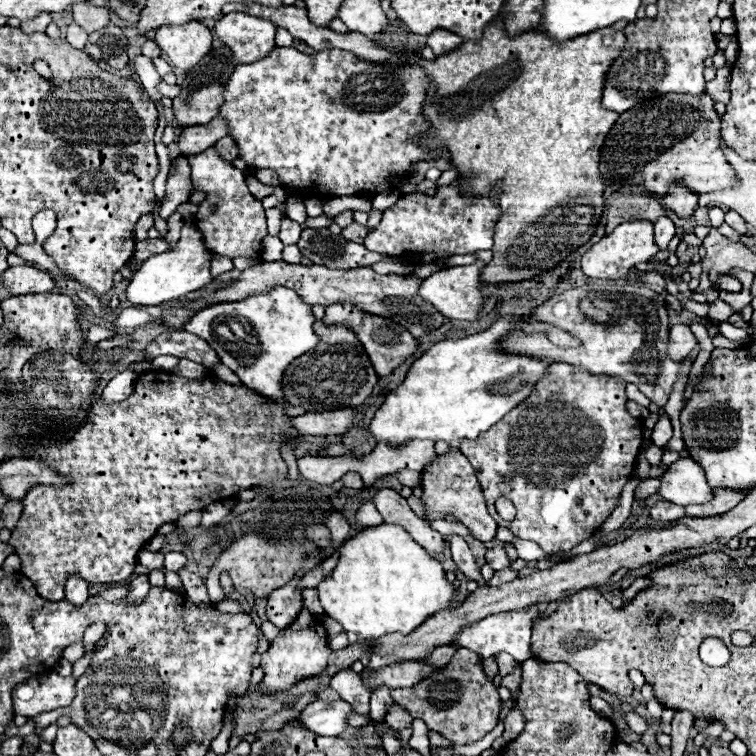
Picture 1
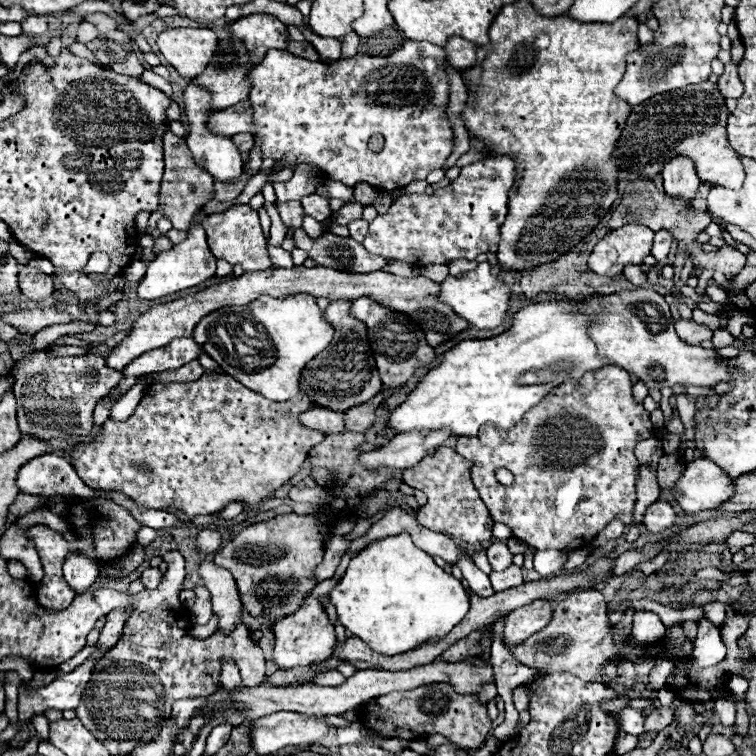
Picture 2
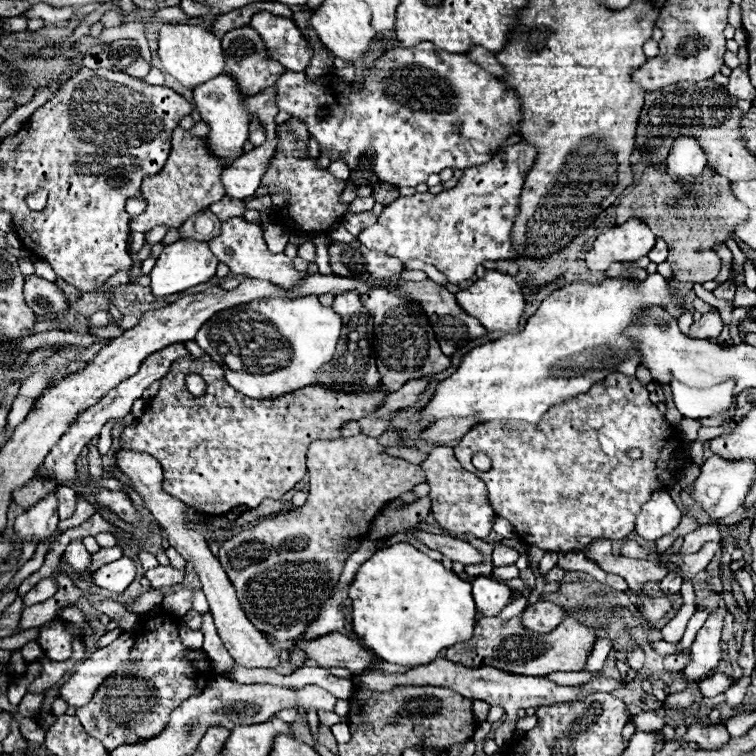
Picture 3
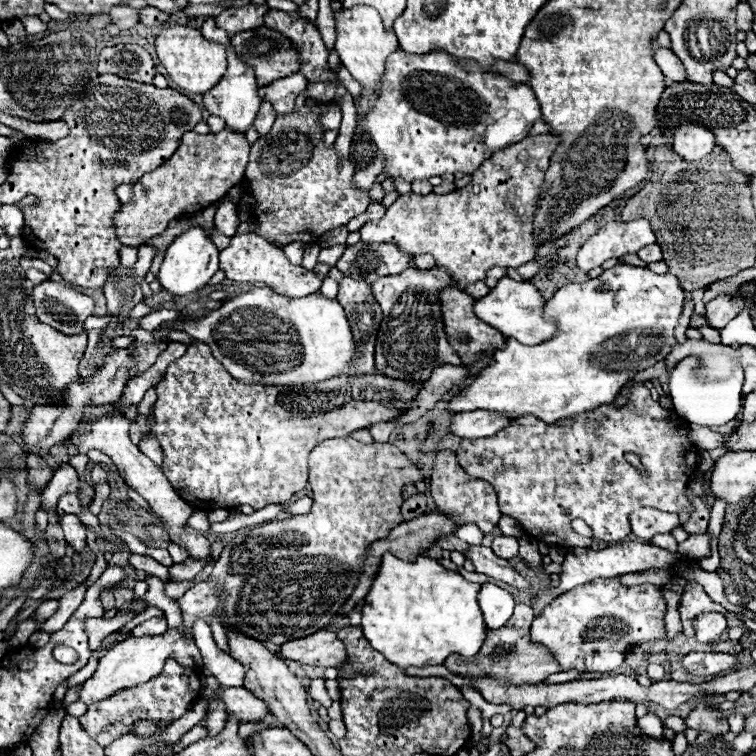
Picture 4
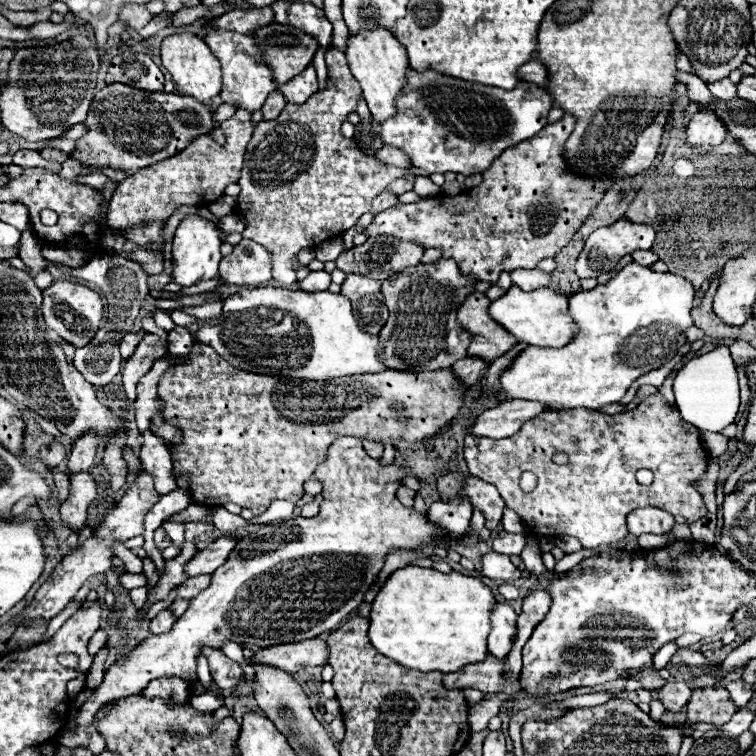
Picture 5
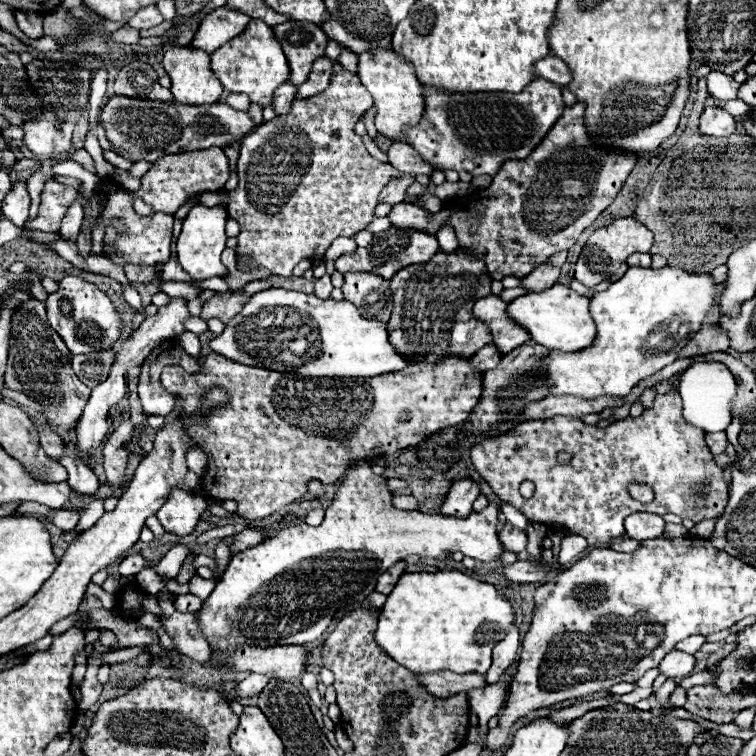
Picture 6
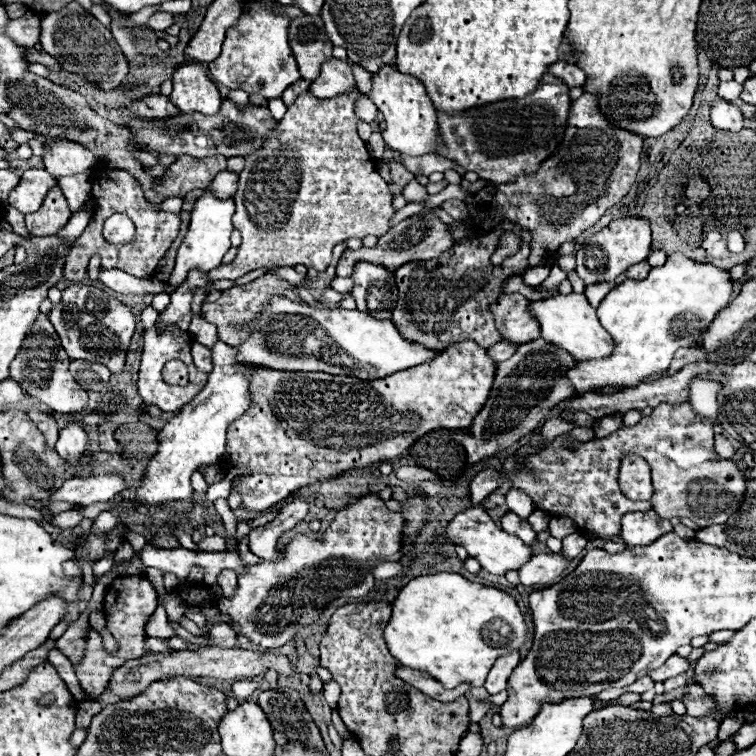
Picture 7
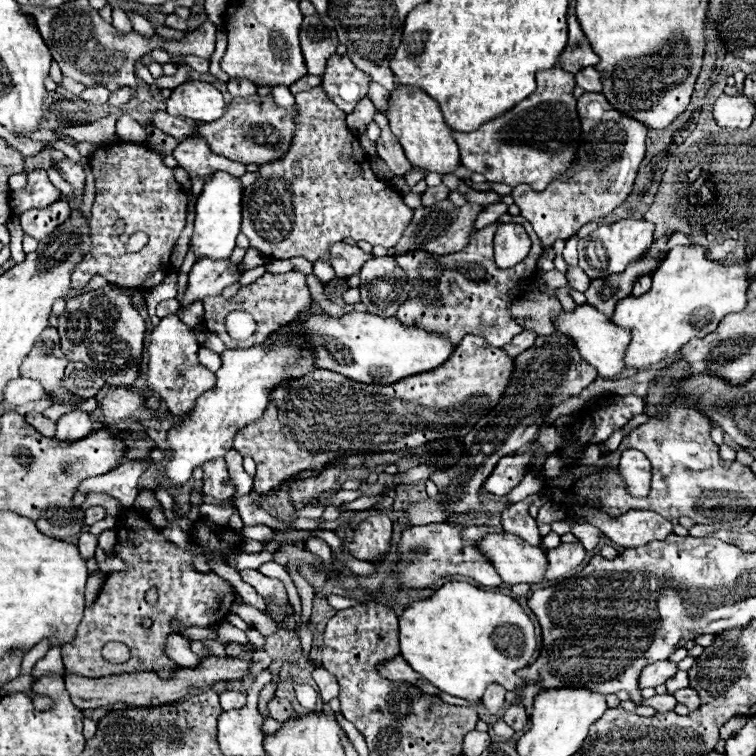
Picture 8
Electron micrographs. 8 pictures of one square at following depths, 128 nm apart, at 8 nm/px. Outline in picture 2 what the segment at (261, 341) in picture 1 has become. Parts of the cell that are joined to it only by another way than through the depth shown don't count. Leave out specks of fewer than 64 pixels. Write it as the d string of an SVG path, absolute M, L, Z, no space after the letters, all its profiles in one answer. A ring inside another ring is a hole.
M296 294L282 300L260 296L248 306L224 306L204 316L194 328L194 340L226 374L272 402L286 402L300 394L300 374L306 362L330 346L332 334L334 326L328 324L316 306L316 298L310 294Z

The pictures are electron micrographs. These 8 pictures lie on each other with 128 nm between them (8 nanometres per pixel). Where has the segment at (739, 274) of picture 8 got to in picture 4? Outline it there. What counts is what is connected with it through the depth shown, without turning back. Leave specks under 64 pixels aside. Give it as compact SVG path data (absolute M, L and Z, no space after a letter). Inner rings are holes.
M616 264L604 270L598 278L580 284L568 284L560 288L546 306L546 318L558 322L558 332L552 340L524 346L512 338L506 340L506 348L494 352L492 362L476 376L472 386L464 388L456 398L452 398L452 412L472 412L472 410L492 410L508 416L532 414L548 424L560 418L582 414L604 404L612 404L620 388L632 380L636 372L642 372L656 362L664 360L666 354L676 344L674 328L678 326L680 314L684 310L684 290L672 274L656 274L648 268Z

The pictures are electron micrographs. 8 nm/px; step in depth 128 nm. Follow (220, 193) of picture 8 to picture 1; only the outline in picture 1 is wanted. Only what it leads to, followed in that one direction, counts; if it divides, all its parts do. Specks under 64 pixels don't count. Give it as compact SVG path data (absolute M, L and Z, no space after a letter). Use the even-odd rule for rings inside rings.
M186 224L181 230L180 242L176 244L174 250L150 256L148 260L142 262L142 266L134 272L126 288L126 296L134 306L156 306L180 298L212 282L210 260L212 260L212 252L204 246L200 230L196 230L194 224Z

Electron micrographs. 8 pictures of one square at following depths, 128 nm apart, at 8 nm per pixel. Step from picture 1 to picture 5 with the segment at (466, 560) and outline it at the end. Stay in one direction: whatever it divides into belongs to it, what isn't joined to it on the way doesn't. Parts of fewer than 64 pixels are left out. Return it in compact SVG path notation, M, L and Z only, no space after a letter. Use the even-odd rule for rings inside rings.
M496 602L496 610L492 612L492 632L488 636L488 652L504 660L516 636L516 612L506 602Z

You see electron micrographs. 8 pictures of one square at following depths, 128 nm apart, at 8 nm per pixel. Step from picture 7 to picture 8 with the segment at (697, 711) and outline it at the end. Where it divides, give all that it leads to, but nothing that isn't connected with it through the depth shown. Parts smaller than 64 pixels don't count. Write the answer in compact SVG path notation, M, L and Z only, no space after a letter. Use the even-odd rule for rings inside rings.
M692 688L676 690L676 692L674 692L674 698L676 698L680 704L688 706L688 710L690 710L690 712L694 712L694 710L698 710L698 708L700 708L700 698L698 698L696 690L692 690Z

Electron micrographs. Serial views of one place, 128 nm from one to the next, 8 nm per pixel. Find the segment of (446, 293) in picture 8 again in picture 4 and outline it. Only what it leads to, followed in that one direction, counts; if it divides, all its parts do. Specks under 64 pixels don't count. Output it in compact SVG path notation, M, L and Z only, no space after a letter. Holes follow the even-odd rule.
M434 266L430 270L408 268L372 284L372 292L384 312L376 338L376 370L396 380L422 382L428 380L438 366L462 364L444 332L442 306L438 300L438 294L450 286L456 286L456 280L442 266Z

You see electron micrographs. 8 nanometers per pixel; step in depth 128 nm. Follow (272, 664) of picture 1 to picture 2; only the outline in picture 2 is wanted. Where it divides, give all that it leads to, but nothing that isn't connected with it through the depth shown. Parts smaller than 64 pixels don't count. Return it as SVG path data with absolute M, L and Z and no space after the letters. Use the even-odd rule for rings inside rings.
M340 580L320 582L320 586L314 588L314 592L304 600L302 608L296 614L284 618L282 622L278 622L274 626L274 634L276 634L274 662L278 664L280 670L318 664L318 662L324 662L332 654L332 650L336 646L336 632L334 632L334 624L330 622L326 610L320 604L320 598L328 598L328 592L332 592L338 586L338 582Z

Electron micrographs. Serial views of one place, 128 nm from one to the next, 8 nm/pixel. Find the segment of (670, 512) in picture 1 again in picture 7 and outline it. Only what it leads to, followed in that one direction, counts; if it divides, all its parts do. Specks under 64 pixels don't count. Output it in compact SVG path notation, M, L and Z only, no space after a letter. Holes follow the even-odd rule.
M628 512L622 518L620 538L628 546L648 546L674 526L668 520L662 520L656 512Z

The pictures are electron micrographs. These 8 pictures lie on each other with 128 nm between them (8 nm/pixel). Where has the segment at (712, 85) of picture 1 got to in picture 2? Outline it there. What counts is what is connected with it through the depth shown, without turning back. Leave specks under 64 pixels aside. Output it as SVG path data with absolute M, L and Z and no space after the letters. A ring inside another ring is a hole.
M730 62L724 68L724 74L718 80L718 88L724 98L740 98L744 94L744 86L738 78L738 64Z

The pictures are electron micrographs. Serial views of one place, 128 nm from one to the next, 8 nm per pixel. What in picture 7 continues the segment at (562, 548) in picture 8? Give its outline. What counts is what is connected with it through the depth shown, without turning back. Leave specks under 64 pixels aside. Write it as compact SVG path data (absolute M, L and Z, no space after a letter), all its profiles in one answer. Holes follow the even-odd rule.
M550 552L550 554L536 554L528 564L524 564L518 572L520 582L524 586L534 584L548 584L554 578L558 578L568 566L570 558L566 558L562 552Z

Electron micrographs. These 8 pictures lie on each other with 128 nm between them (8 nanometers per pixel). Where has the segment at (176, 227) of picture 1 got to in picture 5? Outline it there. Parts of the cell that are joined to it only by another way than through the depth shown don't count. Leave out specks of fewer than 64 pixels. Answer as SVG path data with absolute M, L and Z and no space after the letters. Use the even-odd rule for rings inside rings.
M238 110L230 120L222 124L222 130L228 138L226 146L216 144L210 136L200 136L176 156L164 162L156 162L144 170L138 170L134 176L120 182L108 206L110 210L108 226L112 230L124 230L140 222L166 220L180 206L198 206L198 202L204 204L216 202L224 194L224 188L232 182L238 182L240 178L246 144L254 130L252 112Z

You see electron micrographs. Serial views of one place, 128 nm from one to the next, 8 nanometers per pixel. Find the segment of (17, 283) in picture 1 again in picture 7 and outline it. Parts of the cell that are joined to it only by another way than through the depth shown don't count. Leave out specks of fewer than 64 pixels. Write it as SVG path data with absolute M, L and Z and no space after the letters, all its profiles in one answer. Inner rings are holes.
M72 284L62 292L62 302L50 312L50 322L60 334L62 346L72 360L88 360L108 366L112 374L122 374L126 350L136 330L136 318L128 306L94 286Z

